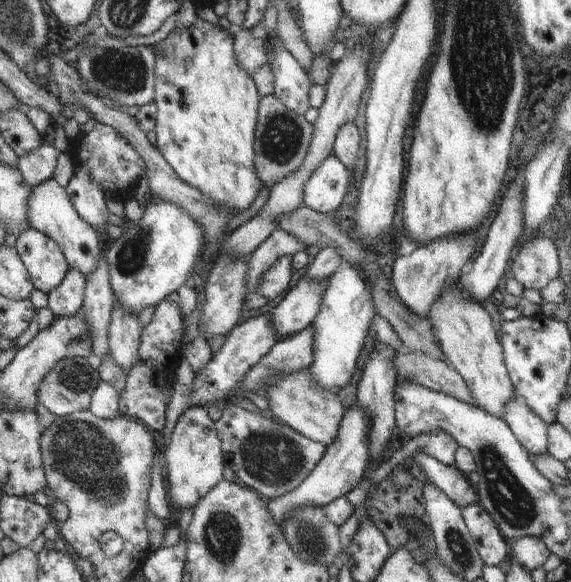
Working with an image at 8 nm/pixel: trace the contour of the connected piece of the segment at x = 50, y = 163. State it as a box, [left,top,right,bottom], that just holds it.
[18,142,59,188]

